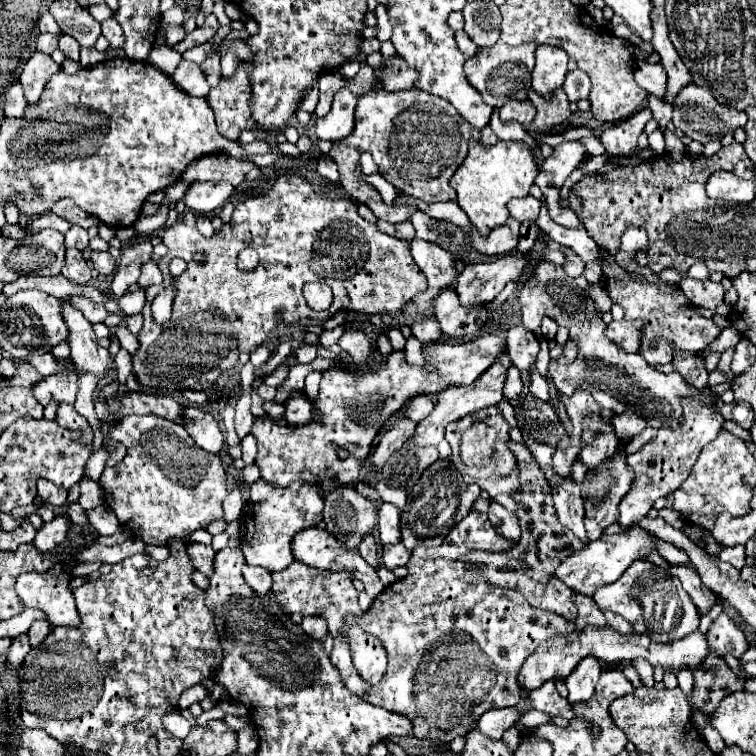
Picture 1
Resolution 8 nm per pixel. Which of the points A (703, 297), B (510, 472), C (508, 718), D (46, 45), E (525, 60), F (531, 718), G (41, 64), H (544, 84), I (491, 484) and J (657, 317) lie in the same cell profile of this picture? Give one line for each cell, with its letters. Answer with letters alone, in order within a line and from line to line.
A
B I
C
D
E
F
G
H
J

